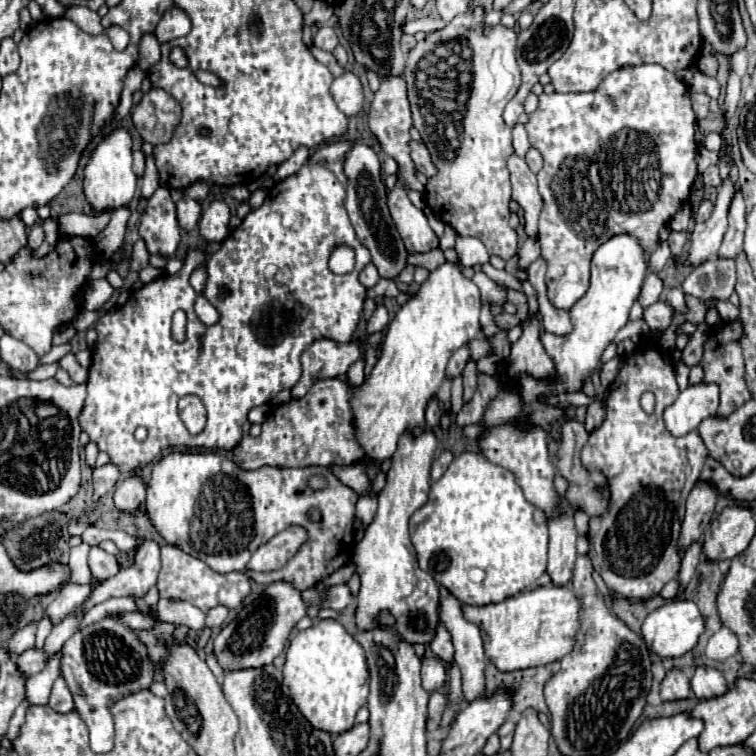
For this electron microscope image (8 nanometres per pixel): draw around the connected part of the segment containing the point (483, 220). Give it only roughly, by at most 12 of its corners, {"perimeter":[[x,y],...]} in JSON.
{"perimeter":[[455,17],[409,51],[427,205],[509,261],[515,31]]}

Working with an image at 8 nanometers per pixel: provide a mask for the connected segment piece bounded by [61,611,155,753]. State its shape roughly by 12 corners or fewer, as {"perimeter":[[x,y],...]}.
{"perimeter":[[127,611],[61,647],[61,677],[95,753],[113,749],[109,705],[149,689],[155,665]]}

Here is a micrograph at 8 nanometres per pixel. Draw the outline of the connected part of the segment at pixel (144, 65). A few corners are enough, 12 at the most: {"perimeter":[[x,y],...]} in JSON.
{"perimeter":[[155,33],[139,41],[139,67],[147,73],[161,57]]}

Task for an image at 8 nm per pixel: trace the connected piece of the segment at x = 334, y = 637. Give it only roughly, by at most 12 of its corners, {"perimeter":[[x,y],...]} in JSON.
{"perimeter":[[335,619],[299,631],[283,683],[303,717],[343,733],[369,693],[363,647]]}

